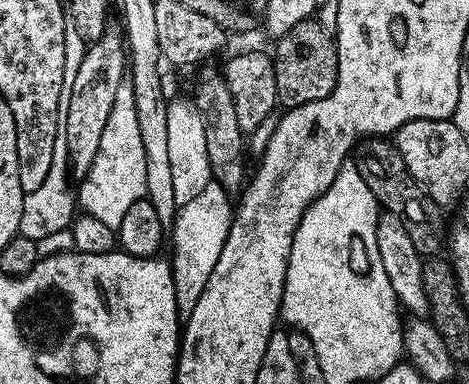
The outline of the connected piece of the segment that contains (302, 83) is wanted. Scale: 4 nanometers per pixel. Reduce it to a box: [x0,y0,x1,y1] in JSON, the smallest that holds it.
[273,19,337,107]

